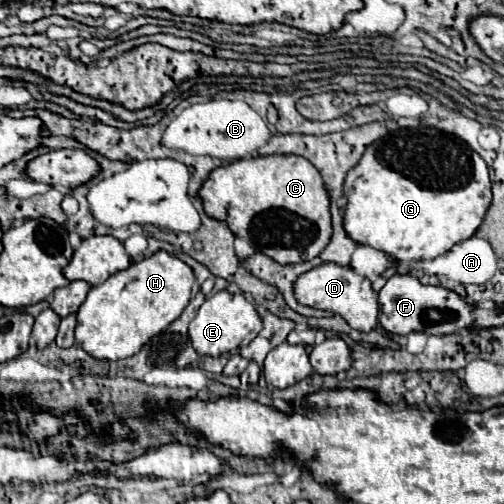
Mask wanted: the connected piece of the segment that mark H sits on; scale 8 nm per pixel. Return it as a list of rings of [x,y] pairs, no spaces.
[[[164,250],[132,262],[126,270],[112,274],[104,284],[90,288],[76,314],[76,342],[98,360],[130,358],[182,314],[192,298],[194,284],[192,268]]]

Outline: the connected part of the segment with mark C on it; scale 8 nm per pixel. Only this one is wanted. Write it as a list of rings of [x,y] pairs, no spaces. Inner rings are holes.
[[[260,156],[242,158],[210,172],[198,196],[204,212],[230,226],[236,238],[250,242],[264,252],[272,246],[294,248],[302,258],[316,258],[332,238],[330,200],[320,172],[300,156]]]

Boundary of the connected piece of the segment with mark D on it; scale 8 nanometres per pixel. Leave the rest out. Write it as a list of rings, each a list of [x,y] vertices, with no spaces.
[[[324,262],[322,266],[314,266],[314,270],[300,274],[298,282],[294,282],[294,296],[304,306],[340,314],[354,330],[370,332],[378,324],[378,294],[372,290],[370,280],[334,262]]]

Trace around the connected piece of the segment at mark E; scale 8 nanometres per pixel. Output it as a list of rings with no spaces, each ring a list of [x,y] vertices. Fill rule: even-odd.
[[[222,290],[206,298],[206,302],[200,306],[196,318],[190,322],[190,340],[200,356],[220,356],[250,344],[260,330],[262,318],[254,310],[254,306],[244,298],[244,294],[230,294],[228,290]]]

